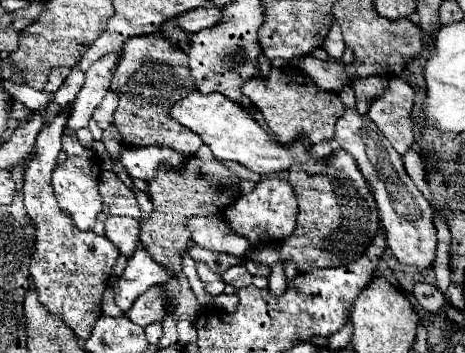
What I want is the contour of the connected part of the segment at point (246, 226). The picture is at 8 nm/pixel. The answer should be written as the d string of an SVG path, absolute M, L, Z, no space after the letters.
M271 177L265 181L259 181L251 193L241 195L233 205L229 205L225 211L225 221L229 227L245 237L253 247L269 247L271 239L287 239L293 233L295 227L295 215L297 215L297 199L293 195L293 189L289 187L289 181Z

